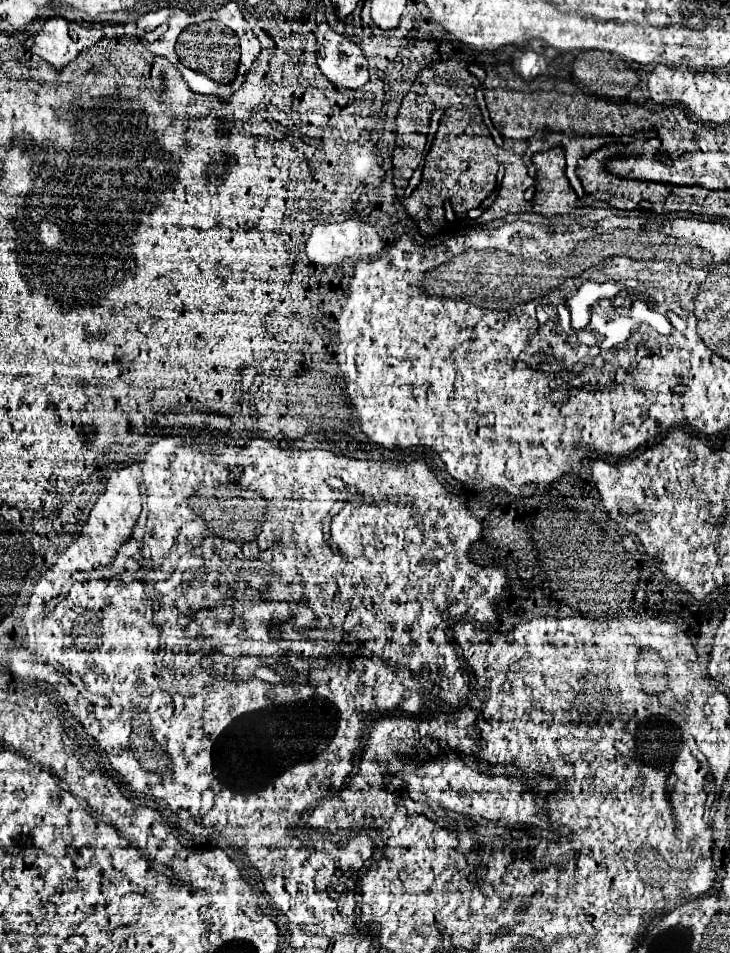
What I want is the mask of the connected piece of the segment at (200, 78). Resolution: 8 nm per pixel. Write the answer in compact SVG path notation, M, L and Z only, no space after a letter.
M180 66L179 70L193 92L200 94L212 94L227 100L239 87L230 84L220 84L199 71L190 70L186 66Z

